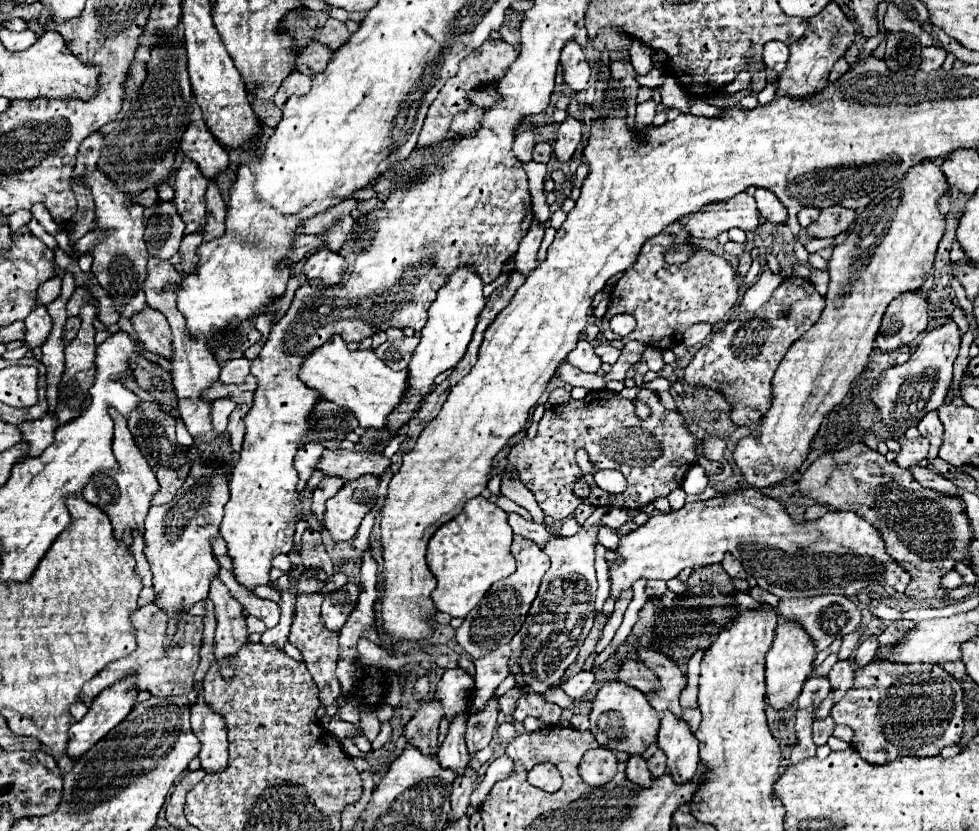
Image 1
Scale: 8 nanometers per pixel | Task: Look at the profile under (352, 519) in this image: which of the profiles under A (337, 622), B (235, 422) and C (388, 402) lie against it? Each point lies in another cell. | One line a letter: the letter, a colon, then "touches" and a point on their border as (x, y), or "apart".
A: apart
B: apart
C: apart

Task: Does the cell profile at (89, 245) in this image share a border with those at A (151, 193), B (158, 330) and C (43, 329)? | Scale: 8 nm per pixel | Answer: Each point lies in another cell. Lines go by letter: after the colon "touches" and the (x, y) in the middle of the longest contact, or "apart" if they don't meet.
A: touches (136, 203)
B: touches (136, 312)
C: apart

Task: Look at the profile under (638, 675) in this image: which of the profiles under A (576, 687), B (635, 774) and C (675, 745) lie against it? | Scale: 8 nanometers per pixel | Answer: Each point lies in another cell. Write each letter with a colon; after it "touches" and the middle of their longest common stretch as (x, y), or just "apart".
A: apart
B: apart
C: apart

